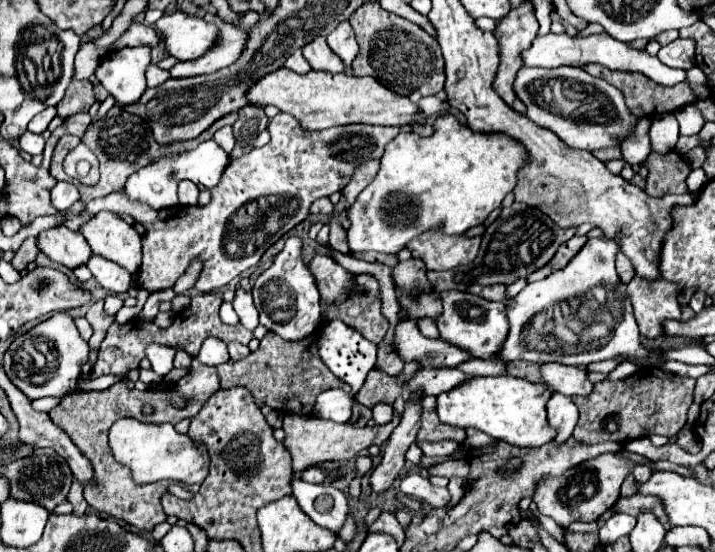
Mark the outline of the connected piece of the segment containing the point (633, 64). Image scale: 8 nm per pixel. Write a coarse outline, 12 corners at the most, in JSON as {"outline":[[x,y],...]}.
{"outline":[[610,34],[536,36],[524,66],[556,68],[598,62],[642,72],[660,86],[686,72],[634,50]]}

